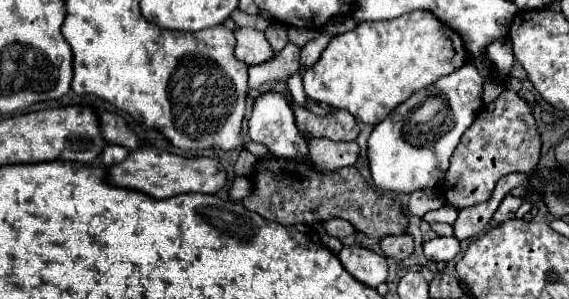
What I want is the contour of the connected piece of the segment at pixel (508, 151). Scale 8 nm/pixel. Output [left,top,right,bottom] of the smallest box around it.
[439,90,541,210]

